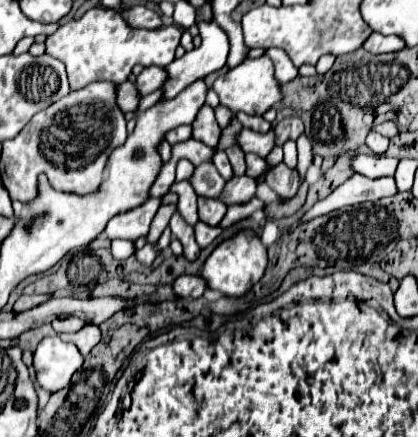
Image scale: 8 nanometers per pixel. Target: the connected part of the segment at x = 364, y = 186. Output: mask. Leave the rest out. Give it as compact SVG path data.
M361 174L351 176L345 184L341 184L333 194L329 194L325 200L317 202L301 220L313 220L317 216L329 214L333 210L339 210L349 204L361 204L361 202L373 202L385 196L397 194L397 184L393 178L363 178Z

